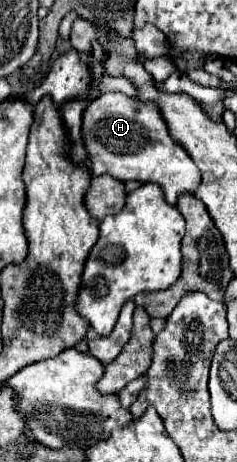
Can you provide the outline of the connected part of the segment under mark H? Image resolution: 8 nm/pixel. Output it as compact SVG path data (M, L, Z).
M103 93L95 101L89 103L83 117L83 141L91 159L91 173L93 175L111 175L119 181L141 181L141 183L157 183L163 187L165 199L169 205L177 203L177 197L183 193L195 193L197 185L201 183L201 173L189 153L173 141L165 119L159 113L157 103L153 101L139 101L137 97L127 97L123 93Z

